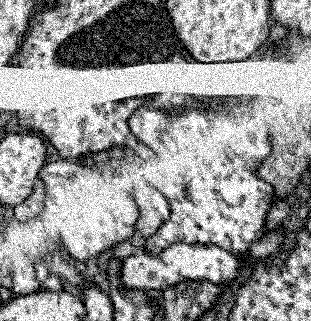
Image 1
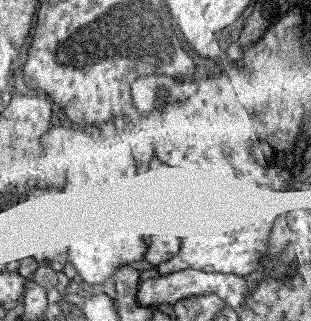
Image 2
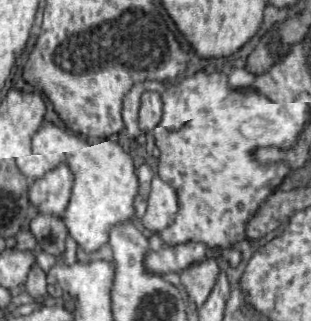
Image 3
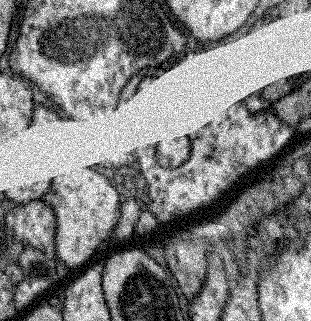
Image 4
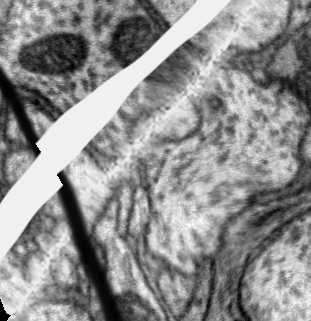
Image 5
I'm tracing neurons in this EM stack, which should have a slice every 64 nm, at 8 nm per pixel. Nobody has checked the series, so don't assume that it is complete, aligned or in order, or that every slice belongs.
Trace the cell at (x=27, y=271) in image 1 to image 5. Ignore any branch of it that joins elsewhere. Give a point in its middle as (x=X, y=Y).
(x=67, y=278)

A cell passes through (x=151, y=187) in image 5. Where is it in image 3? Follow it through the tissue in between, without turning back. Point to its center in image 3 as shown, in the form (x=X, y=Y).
(x=218, y=184)

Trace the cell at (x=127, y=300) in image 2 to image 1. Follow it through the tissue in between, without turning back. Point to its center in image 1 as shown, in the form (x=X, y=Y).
(x=135, y=315)

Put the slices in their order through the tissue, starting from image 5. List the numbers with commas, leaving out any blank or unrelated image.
5, 4, 3, 2, 1

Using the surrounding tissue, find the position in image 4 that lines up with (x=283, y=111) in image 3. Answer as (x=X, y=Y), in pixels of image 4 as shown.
(x=263, y=147)

